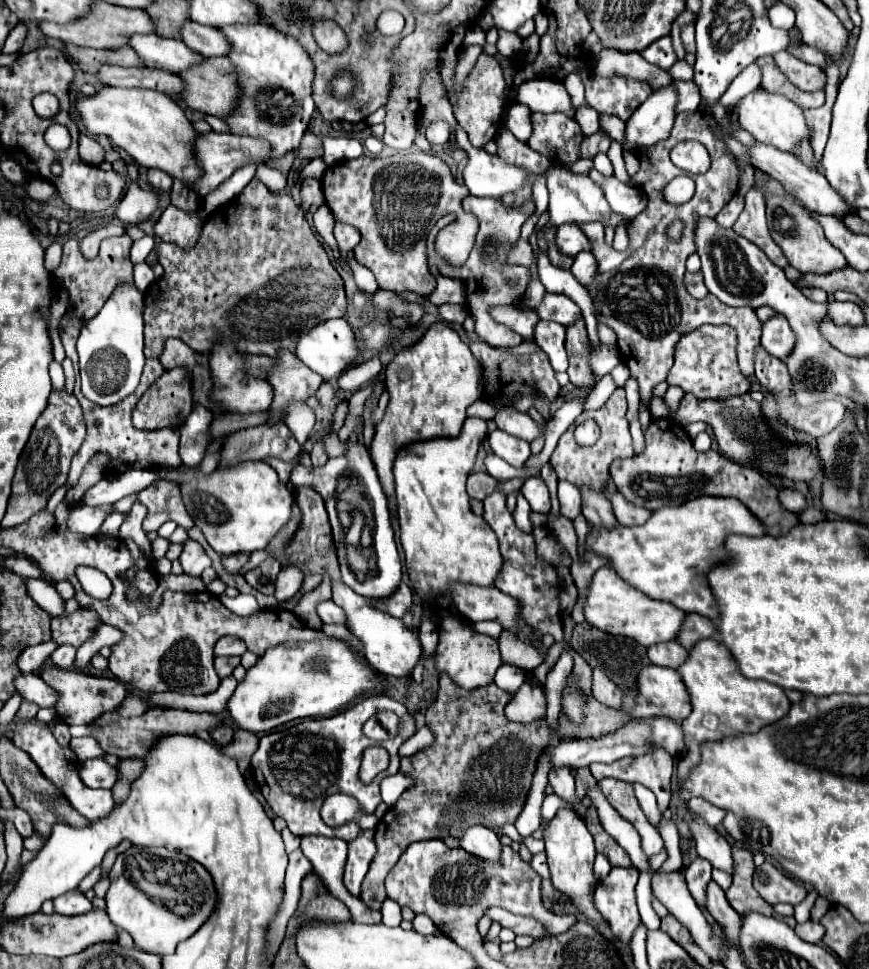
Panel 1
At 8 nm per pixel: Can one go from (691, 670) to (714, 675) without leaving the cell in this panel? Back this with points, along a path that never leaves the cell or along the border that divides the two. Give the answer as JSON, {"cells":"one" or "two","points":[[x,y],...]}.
{"cells":"one","points":[[701,673]]}

